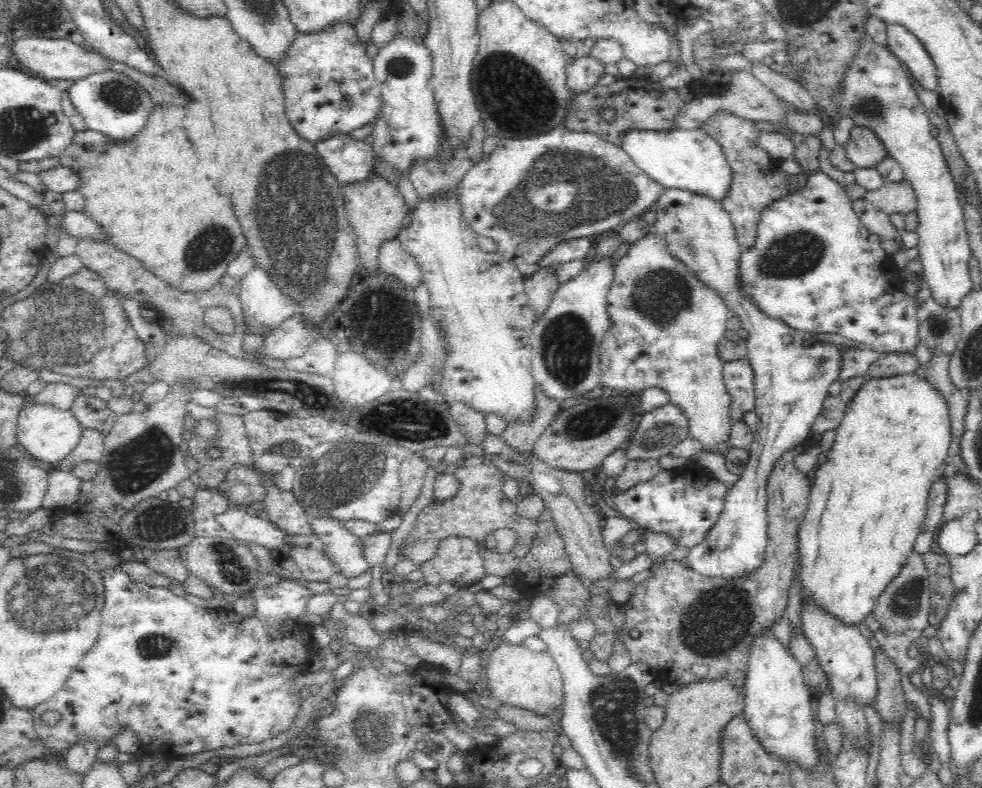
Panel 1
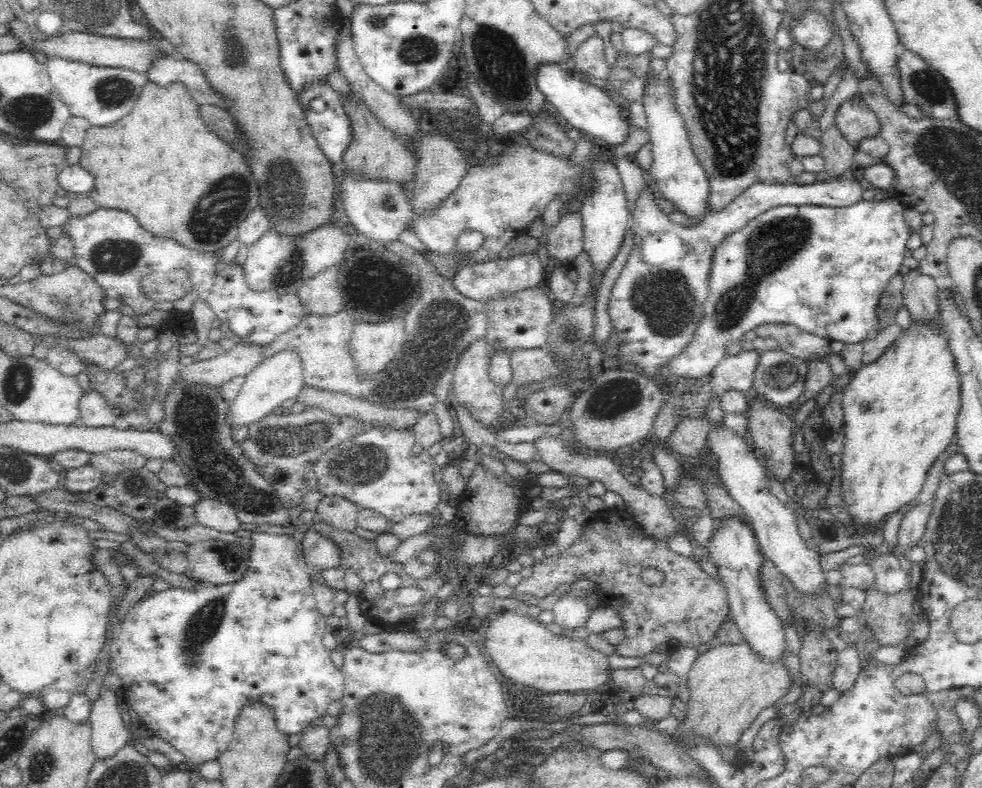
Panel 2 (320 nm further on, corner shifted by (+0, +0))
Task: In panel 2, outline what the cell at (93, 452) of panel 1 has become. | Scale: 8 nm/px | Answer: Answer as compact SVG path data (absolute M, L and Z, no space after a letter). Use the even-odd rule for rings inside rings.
M90 390L83 394L80 404L80 421L82 425L89 427L107 427L119 424L118 410L106 402L106 399L98 392Z

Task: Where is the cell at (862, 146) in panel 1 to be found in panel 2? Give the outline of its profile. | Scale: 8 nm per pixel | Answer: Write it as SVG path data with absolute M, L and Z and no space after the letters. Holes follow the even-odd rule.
M852 97L838 106L835 123L856 150L862 140L881 136L882 123L878 115L860 97Z

